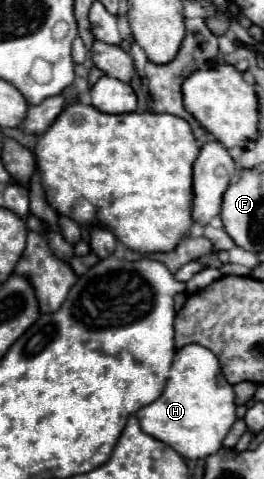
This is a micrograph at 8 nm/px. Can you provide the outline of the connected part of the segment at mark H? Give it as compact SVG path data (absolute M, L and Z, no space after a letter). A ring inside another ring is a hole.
M186 345L174 357L162 395L142 407L136 417L144 433L170 445L184 459L204 459L220 451L222 439L236 421L234 411L234 391L220 373L218 357L202 345Z

